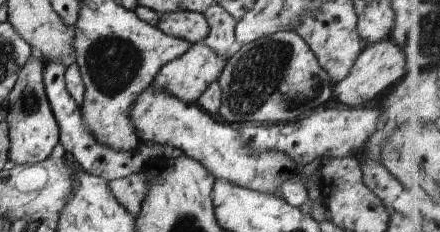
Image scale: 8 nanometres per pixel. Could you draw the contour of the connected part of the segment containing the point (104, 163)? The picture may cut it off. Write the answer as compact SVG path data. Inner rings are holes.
M46 60L45 63L43 85L45 85L45 92L47 93L47 99L49 99L55 120L59 125L60 144L84 171L97 175L97 177L103 177L103 179L107 179L107 182L109 182L111 179L130 177L146 170L148 164L157 157L165 158L169 161L182 155L182 152L178 148L147 141L141 141L141 147L132 148L131 151L127 152L113 151L111 145L107 147L105 143L99 143L95 139L95 135L89 131L88 125L83 125L80 107L67 90L67 85L65 84L66 67L61 61Z

